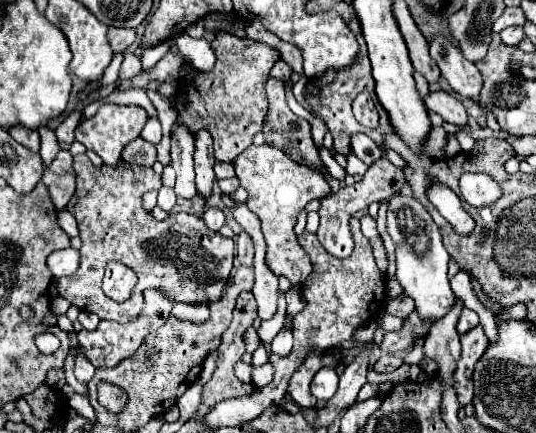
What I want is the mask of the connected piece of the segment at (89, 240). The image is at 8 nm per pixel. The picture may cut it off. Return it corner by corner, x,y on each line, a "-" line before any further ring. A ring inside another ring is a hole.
76,155
74,173
78,185
66,209
78,221
82,239
80,267
74,275
52,281
60,297
68,299
80,311
96,313
100,319
130,321
140,313
140,293
146,287
160,287
176,301
186,303
210,301
222,295
232,271
232,239
222,237
218,231
208,231
194,215
178,213
168,215
164,221
154,219
142,207
142,195
148,189
160,187
160,175
152,167
130,165
126,161
120,161
120,167
108,167
106,163
96,167
86,155
-
108,261
120,261
138,275
138,283
124,303
110,303
102,293
100,285

